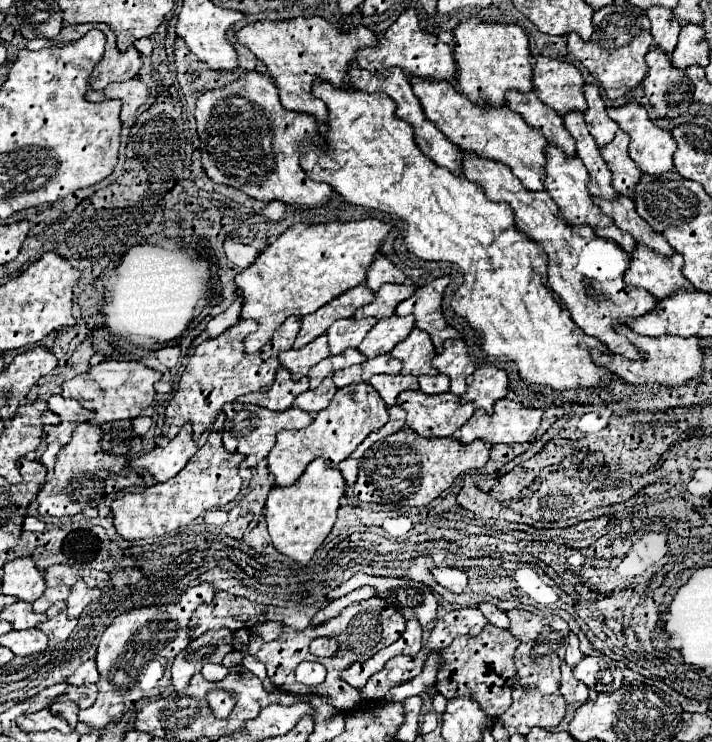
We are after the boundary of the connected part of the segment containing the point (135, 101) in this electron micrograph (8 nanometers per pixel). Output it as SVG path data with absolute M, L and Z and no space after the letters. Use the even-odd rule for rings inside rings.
M126 80L120 84L110 84L104 90L96 92L96 90L86 90L86 100L88 102L104 102L110 98L118 98L122 100L122 112L120 112L120 120L124 122L130 114L134 114L148 98L148 88L138 80Z

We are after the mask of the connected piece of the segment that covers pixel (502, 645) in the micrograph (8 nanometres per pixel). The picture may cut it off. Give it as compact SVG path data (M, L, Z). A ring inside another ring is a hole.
M492 624L482 628L478 636L454 638L452 644L440 654L444 658L444 666L436 674L436 690L448 700L454 696L470 696L490 718L498 718L510 708L512 702L512 684L516 678L516 666L512 658L518 646L520 640L512 636L510 630L496 628Z

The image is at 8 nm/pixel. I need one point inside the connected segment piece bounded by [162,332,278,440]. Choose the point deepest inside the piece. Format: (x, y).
(220, 371)

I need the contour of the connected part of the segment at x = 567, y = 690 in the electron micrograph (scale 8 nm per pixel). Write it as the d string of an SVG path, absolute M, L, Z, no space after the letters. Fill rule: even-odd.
M566 662L560 664L560 670L562 670L562 686L560 686L560 692L566 698L566 702L570 702L570 704L572 702L586 702L588 696L590 696L590 690L572 676L572 668Z

